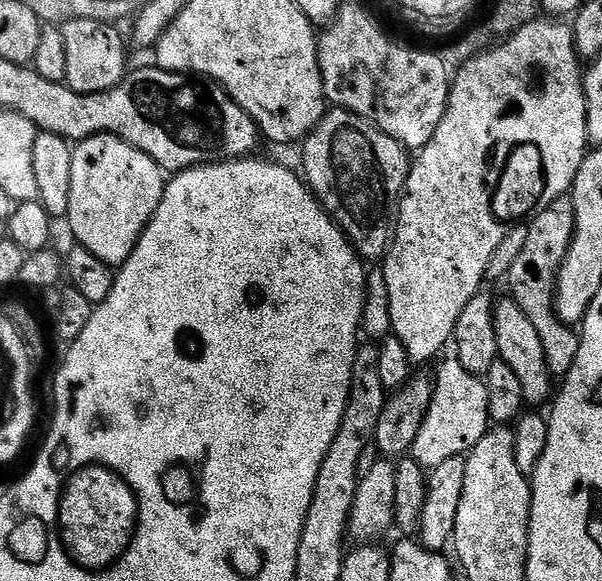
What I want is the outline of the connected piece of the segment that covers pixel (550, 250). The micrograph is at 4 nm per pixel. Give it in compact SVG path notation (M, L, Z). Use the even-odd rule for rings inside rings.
M570 199L553 201L540 216L531 221L524 249L513 262L509 275L510 299L515 300L517 306L521 306L521 310L525 312L525 318L533 322L533 330L537 330L541 338L547 368L555 378L567 375L579 349L578 335L555 316L555 278L559 275L559 267L567 259L567 251L574 233L575 211Z

